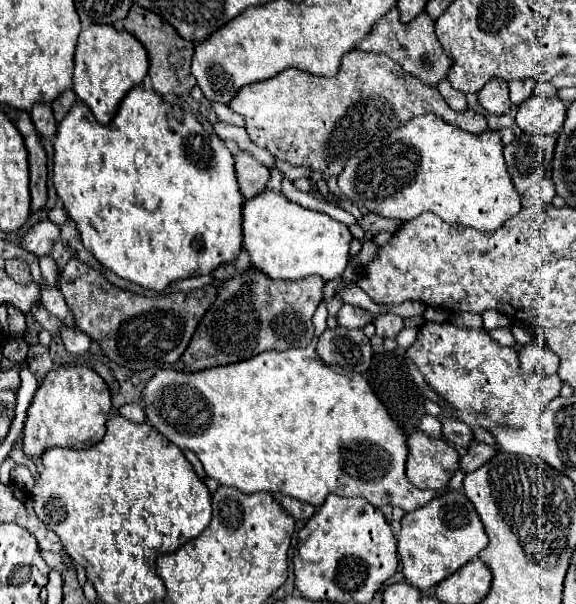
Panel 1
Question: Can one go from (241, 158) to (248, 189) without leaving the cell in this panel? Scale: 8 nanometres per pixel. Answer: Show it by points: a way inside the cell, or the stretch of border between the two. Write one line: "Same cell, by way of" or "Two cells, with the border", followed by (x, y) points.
Same cell, by way of (242, 174)

